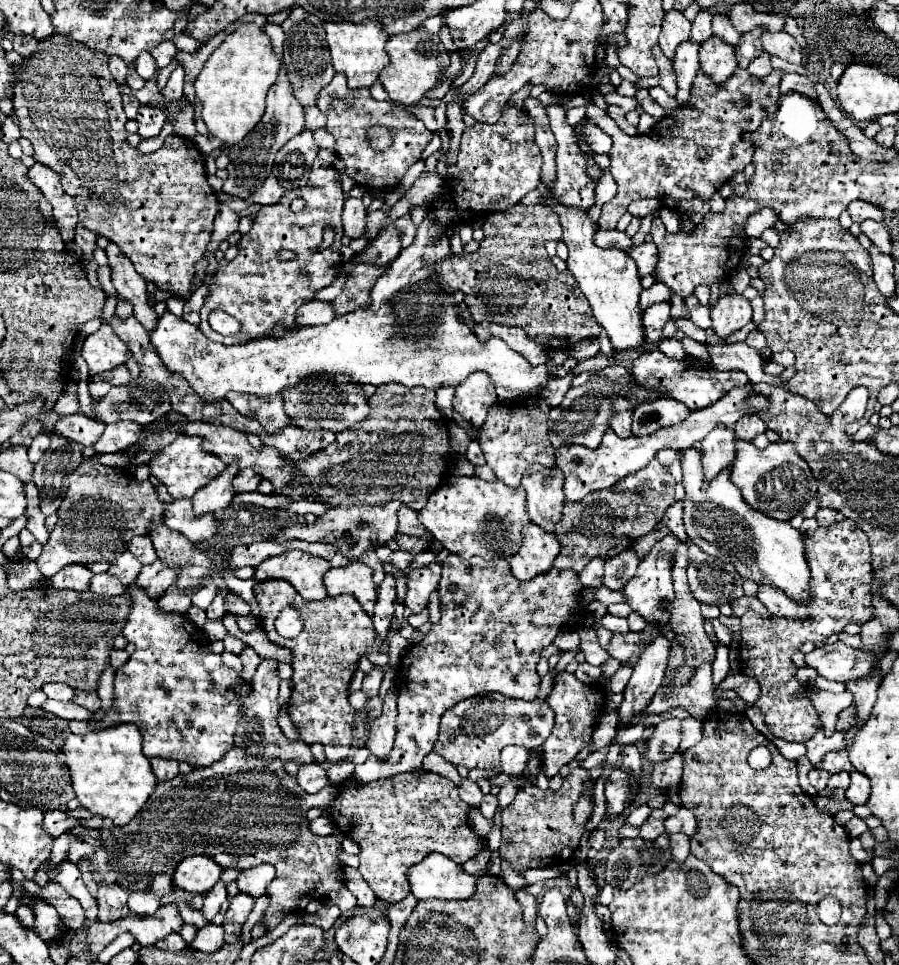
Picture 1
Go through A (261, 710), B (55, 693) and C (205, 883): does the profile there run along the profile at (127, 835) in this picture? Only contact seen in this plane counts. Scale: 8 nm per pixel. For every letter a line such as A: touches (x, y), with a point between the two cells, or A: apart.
A: touches (258, 756)
B: apart
C: touches (195, 855)

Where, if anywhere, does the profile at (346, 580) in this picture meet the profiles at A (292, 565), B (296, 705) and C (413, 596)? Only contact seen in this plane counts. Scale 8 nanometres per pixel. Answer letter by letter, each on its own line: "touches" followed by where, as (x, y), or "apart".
A: touches (323, 581)
B: touches (355, 600)
C: apart

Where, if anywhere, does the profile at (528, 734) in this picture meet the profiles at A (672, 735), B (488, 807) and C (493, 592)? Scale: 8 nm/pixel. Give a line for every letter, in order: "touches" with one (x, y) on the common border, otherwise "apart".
A: apart
B: apart
C: touches (476, 696)

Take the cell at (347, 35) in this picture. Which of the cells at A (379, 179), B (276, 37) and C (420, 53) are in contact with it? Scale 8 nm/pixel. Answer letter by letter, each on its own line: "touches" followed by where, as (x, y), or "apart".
A: touches (348, 84)
B: apart
C: touches (388, 57)

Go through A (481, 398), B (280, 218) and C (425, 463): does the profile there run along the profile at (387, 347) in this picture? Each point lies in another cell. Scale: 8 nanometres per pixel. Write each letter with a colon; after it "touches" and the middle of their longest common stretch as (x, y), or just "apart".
A: touches (487, 376)
B: touches (225, 343)
C: touches (406, 385)

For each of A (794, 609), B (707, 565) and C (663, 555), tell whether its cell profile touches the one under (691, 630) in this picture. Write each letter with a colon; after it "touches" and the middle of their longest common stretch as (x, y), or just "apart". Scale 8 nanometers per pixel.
A: apart
B: touches (687, 577)
C: touches (672, 581)

